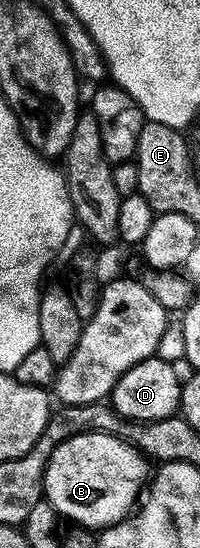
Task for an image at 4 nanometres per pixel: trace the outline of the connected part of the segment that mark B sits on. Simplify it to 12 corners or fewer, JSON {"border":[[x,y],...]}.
{"border":[[116,436],[52,449],[43,492],[90,531],[131,514],[149,460]]}

